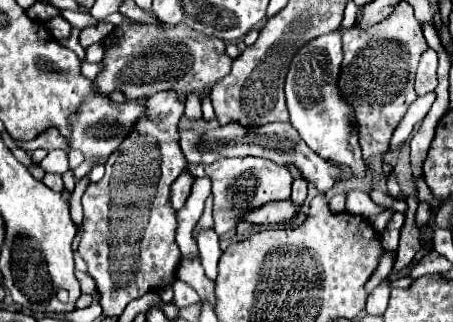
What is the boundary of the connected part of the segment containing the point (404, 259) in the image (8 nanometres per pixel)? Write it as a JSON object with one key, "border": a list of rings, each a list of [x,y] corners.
{"border":[[[417,189],[415,193],[407,195],[405,197],[407,205],[409,205],[409,213],[407,213],[407,219],[405,219],[405,225],[401,229],[401,239],[399,239],[399,251],[397,251],[397,261],[395,261],[395,267],[393,271],[401,271],[403,267],[407,267],[415,253],[421,249],[421,243],[419,243],[419,229],[415,227],[415,211],[417,211],[417,203],[419,203],[419,197],[417,197]]]}

